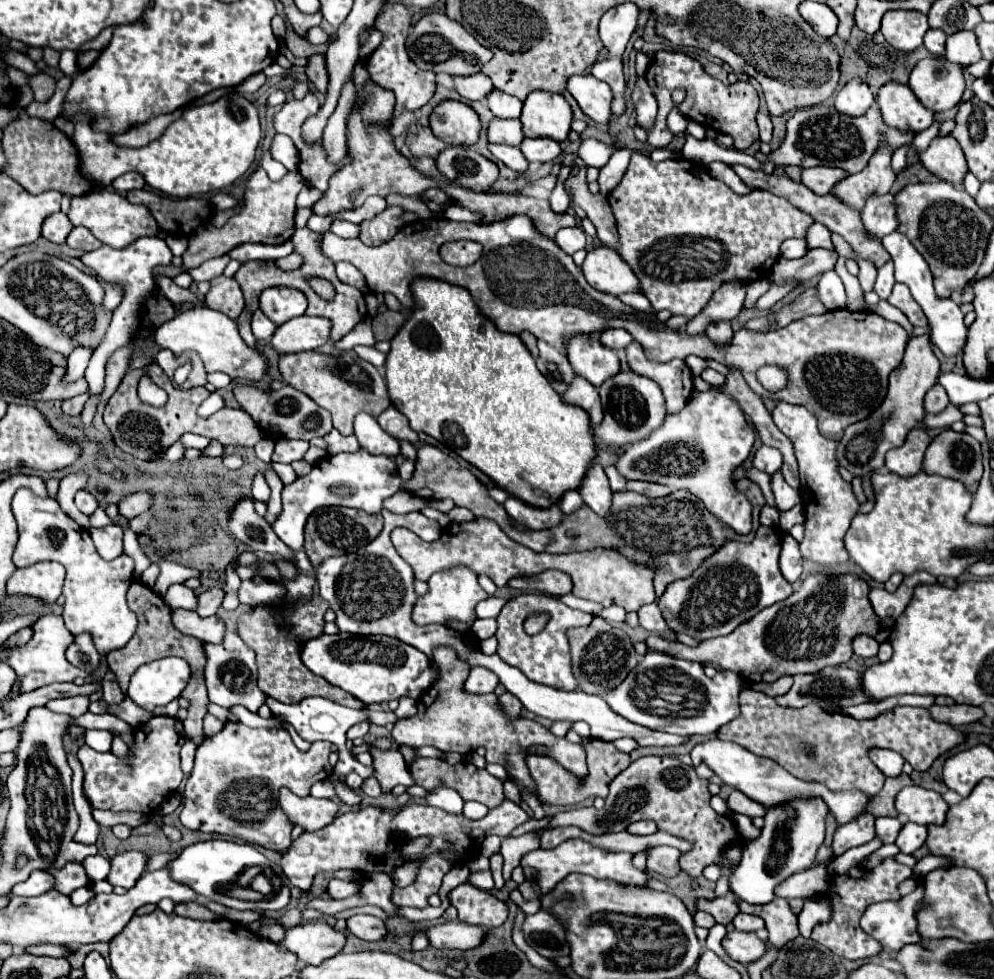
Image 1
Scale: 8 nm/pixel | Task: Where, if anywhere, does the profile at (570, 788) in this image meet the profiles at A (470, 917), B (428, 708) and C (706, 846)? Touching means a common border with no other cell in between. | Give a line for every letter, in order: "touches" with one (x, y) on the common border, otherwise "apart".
A: apart
B: touches (569, 769)
C: touches (625, 767)

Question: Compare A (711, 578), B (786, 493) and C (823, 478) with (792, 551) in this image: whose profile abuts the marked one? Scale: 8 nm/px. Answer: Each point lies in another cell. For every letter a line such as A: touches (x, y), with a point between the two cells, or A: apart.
A: touches (778, 564)
B: apart
C: touches (799, 551)

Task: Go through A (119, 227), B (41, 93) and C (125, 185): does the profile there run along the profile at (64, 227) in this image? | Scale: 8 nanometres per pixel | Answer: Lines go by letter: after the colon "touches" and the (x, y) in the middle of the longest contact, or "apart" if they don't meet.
A: touches (70, 220)
B: apart
C: apart

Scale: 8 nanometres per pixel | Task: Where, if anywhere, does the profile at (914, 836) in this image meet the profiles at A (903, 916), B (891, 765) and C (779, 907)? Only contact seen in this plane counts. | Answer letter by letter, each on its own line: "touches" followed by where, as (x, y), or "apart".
A: apart
B: apart
C: apart

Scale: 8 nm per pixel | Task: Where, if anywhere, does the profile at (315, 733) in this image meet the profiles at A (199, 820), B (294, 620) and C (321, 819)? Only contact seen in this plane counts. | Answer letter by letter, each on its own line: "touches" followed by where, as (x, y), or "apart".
A: touches (323, 740)
B: touches (313, 696)
C: apart

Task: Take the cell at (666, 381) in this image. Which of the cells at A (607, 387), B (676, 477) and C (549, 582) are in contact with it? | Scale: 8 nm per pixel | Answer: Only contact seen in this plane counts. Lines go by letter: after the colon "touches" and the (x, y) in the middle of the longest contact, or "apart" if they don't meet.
A: touches (656, 383)
B: touches (681, 409)
C: apart

